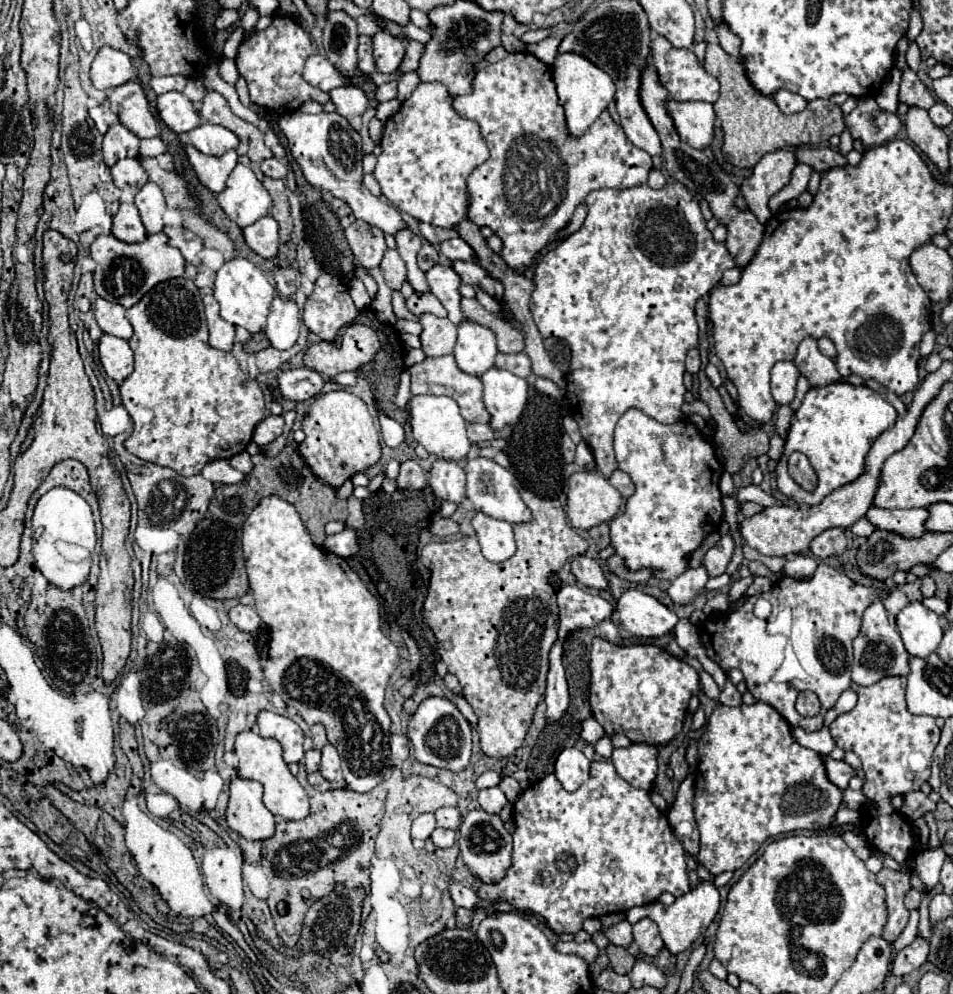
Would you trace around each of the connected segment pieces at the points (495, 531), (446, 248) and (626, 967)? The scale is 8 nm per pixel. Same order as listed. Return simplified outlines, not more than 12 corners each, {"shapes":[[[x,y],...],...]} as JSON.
{"shapes":[[[477,513],[473,527],[489,561],[515,555],[511,523]],[[459,237],[441,241],[451,261],[475,261],[473,249]],[[607,945],[611,969],[629,973],[637,961],[625,947]]]}

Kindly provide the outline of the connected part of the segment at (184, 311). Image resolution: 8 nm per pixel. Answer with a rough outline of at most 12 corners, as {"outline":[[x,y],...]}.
{"outline":[[185,277],[127,309],[125,449],[193,477],[251,443],[259,383]]}

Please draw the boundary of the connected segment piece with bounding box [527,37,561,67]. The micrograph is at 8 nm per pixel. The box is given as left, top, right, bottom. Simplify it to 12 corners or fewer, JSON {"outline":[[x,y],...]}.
{"outline":[[561,37],[527,45],[527,51],[545,65],[553,65]]}

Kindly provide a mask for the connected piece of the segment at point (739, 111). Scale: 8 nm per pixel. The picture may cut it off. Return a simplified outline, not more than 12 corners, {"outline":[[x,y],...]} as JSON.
{"outline":[[707,43],[703,67],[721,83],[713,107],[723,157],[823,145],[845,129],[839,105],[815,99],[783,115],[753,89],[739,59]]}

